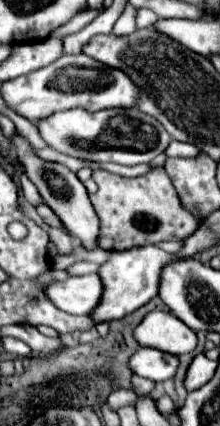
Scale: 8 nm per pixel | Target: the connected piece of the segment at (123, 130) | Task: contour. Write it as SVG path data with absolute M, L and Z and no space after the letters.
M72 108L54 112L48 118L34 122L34 126L38 128L40 138L56 152L82 160L116 162L124 166L150 162L154 156L162 154L170 142L170 134L162 128L162 124L136 108L104 108L98 112Z

